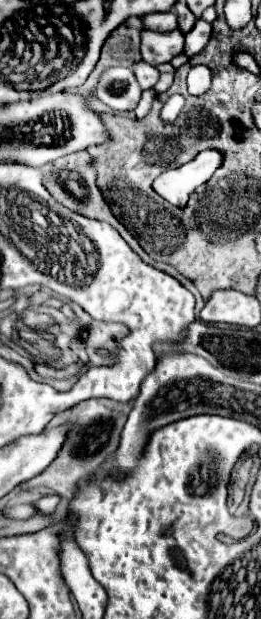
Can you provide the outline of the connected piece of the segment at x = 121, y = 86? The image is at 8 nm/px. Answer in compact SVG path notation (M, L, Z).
M111 67L107 69L97 85L99 101L103 101L113 111L133 111L141 99L141 87L127 67Z

